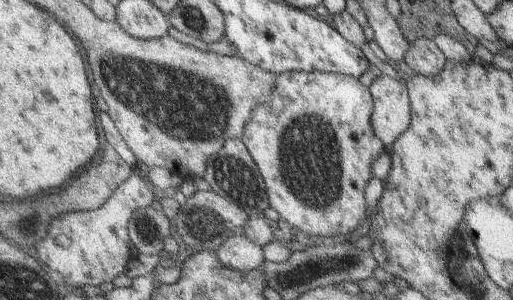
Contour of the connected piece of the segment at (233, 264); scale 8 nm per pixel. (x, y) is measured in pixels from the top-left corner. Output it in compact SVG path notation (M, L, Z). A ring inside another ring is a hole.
M233 232L220 247L216 248L219 260L227 268L238 271L254 271L266 261L264 248L251 242L243 232Z

